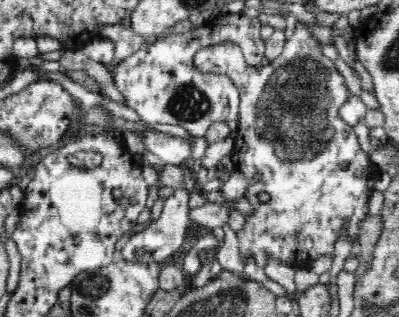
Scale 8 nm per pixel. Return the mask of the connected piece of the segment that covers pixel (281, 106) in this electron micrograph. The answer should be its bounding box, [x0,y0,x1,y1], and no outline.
[194,21,382,268]

